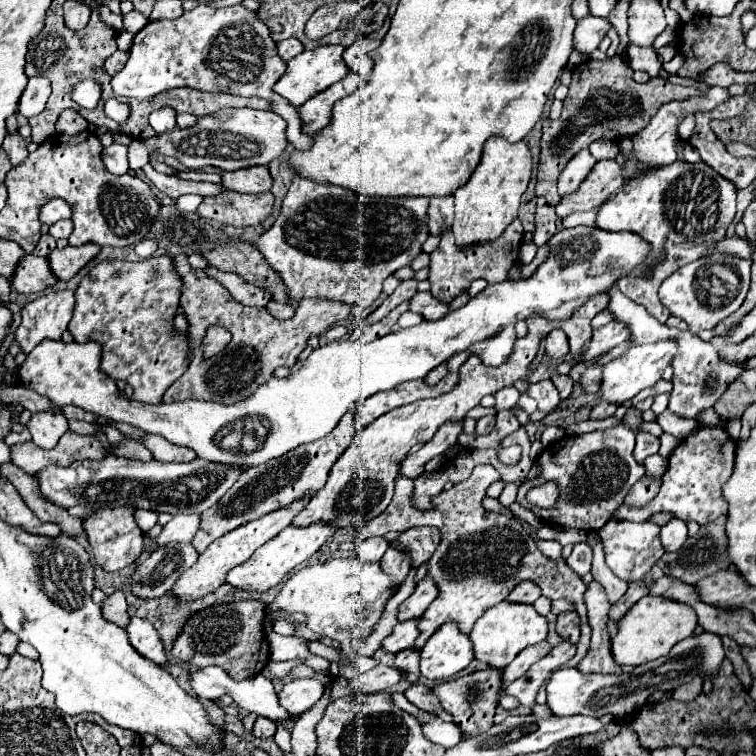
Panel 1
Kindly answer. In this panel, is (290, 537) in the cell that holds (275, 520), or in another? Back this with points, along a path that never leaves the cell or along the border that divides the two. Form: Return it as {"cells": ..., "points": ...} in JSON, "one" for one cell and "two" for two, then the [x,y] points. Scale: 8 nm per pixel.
{"cells":"two","points":[[226,582],[227,574],[234,567],[250,559],[256,552],[256,549],[259,549],[264,543],[276,537],[282,529],[292,524]]}

